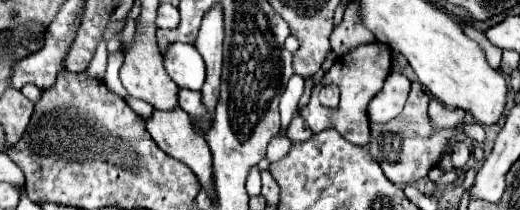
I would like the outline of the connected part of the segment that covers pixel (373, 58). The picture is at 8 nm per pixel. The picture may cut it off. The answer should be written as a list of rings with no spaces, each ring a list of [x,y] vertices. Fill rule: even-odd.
[[[370,42],[370,44],[354,48],[346,56],[338,58],[334,62],[334,66],[324,74],[322,82],[312,88],[312,98],[310,98],[308,106],[302,108],[300,116],[314,132],[324,130],[324,128],[336,128],[348,142],[352,142],[356,146],[368,146],[370,122],[368,122],[366,108],[368,108],[368,102],[372,100],[372,96],[382,88],[386,76],[390,74],[390,66],[392,66],[392,52],[390,52],[390,48],[386,48],[386,44]],[[328,84],[336,84],[340,88],[340,106],[336,110],[328,110],[318,102],[320,88],[324,88]]]

